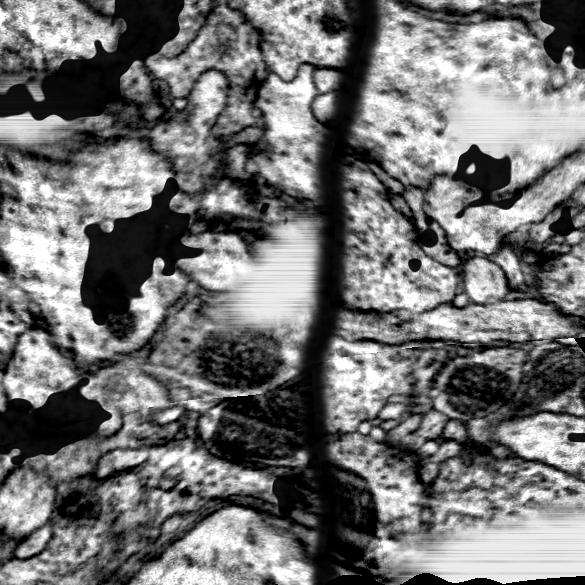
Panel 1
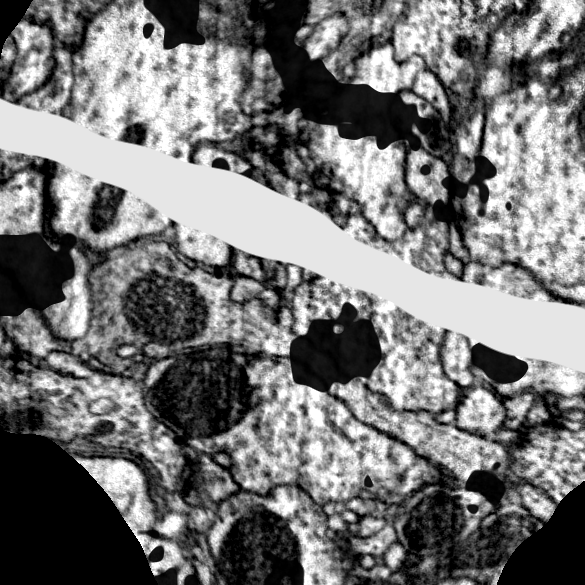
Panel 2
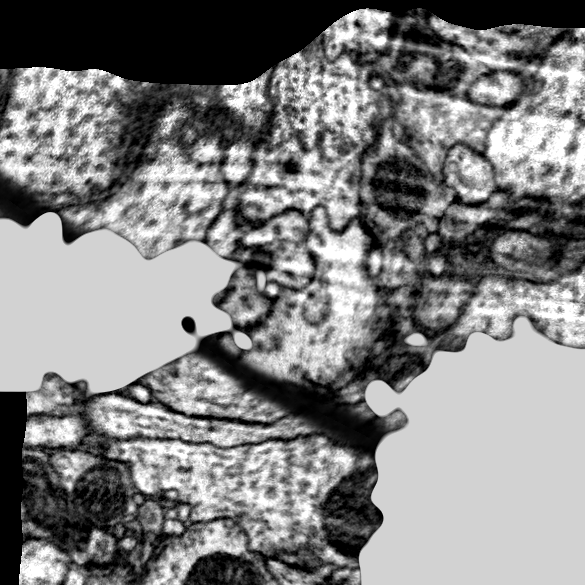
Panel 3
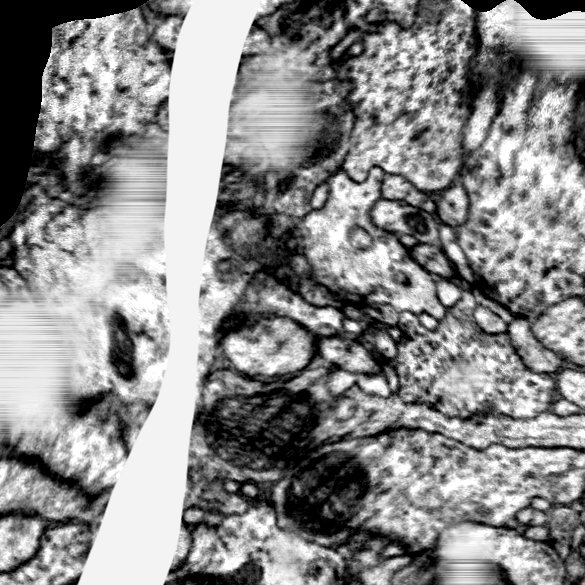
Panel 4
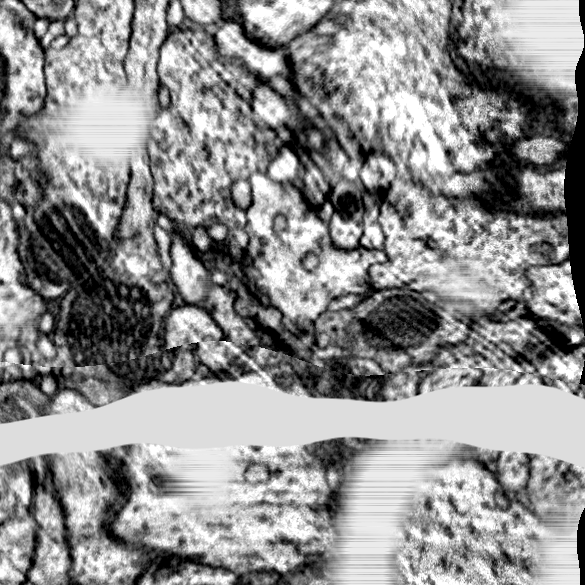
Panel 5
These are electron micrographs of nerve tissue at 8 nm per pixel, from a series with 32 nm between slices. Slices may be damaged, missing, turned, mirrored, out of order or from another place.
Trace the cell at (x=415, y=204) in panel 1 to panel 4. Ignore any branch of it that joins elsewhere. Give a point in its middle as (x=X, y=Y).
(x=538, y=359)

